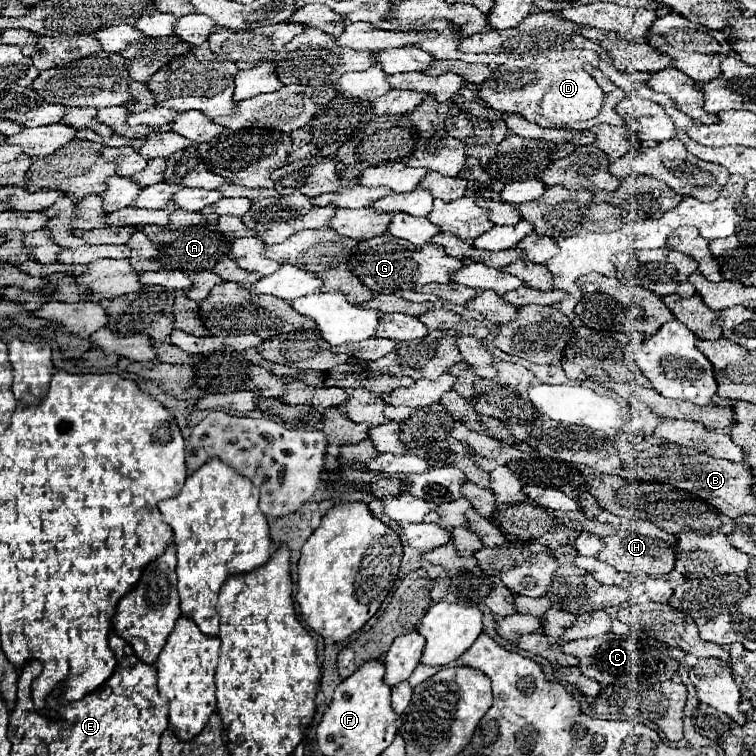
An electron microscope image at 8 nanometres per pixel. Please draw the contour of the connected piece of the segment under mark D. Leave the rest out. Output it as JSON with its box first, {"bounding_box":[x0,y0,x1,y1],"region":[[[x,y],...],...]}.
{"bounding_box":[481,50,625,130],"region":[[[545,50],[531,58],[511,58],[497,66],[481,88],[485,88],[483,100],[493,110],[517,112],[543,128],[591,130],[599,124],[625,124],[615,110],[623,90],[601,72],[599,54],[591,50]]]}

